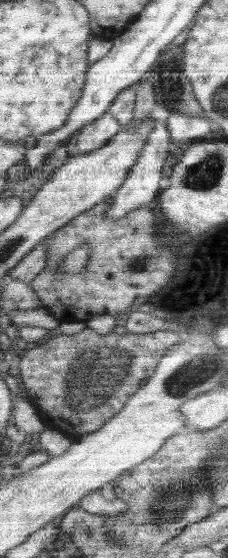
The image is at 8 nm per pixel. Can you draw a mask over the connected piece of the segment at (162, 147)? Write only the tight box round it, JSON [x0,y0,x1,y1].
[104,119,170,219]

